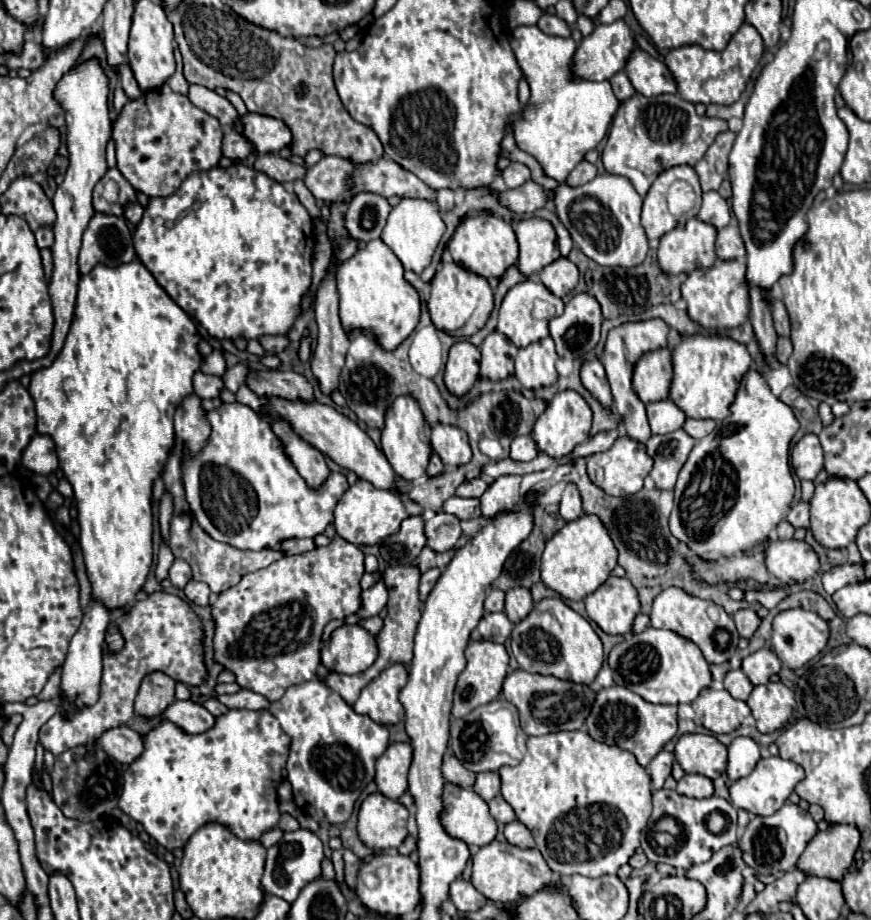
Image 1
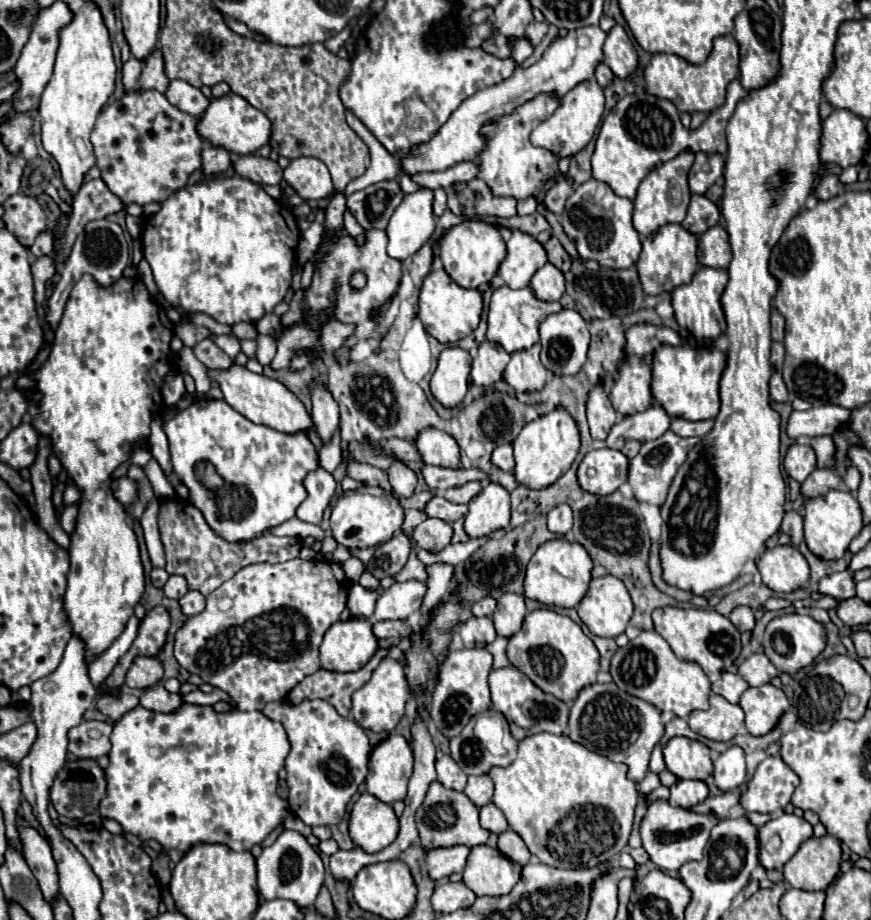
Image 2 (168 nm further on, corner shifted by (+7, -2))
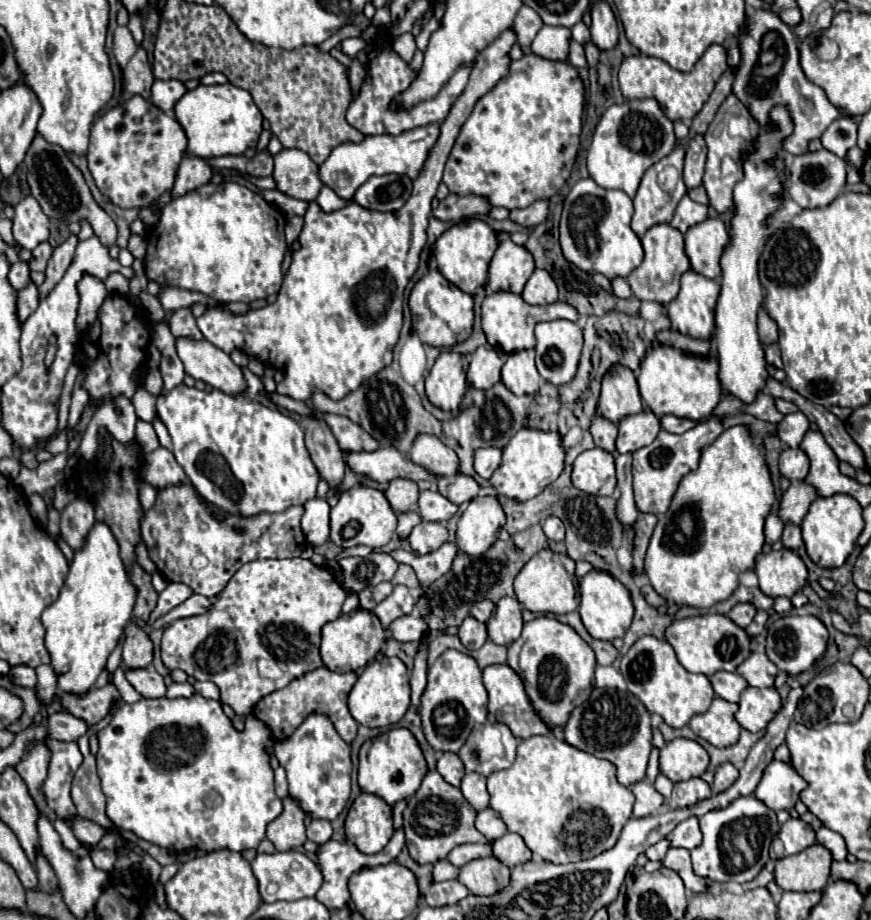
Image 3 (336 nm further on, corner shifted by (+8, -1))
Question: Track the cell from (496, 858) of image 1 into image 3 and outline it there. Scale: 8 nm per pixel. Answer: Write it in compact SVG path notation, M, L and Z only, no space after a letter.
M497 857L469 861L461 867L459 881L473 895L495 895L509 883L509 869Z

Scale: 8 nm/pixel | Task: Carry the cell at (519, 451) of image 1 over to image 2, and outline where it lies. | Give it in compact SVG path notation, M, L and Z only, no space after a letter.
M502 444L496 446L492 452L492 462L494 466L498 466L500 470L512 470L516 466L514 456L512 456L512 444Z

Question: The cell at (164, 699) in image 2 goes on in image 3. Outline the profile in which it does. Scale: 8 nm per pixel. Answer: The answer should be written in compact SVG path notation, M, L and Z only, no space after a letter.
M143 667L143 669L125 669L127 681L135 687L135 691L147 699L165 697L165 683L163 677L155 671L155 667Z

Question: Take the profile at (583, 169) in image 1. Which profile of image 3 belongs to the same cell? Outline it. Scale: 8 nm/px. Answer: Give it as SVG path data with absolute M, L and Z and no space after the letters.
M541 199L541 201L535 201L533 205L525 207L525 209L515 209L509 213L509 219L513 223L519 223L521 227L533 227L533 225L539 225L547 219L547 213L549 213L549 201Z

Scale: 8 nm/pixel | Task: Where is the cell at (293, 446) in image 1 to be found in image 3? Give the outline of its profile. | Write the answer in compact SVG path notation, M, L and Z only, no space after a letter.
M309 499L301 519L301 529L311 547L323 545L329 539L329 505L323 499Z

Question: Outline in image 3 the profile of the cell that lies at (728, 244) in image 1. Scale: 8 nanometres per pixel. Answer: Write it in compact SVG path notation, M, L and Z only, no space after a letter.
M709 217L691 227L685 233L685 255L691 261L691 269L707 279L719 279L719 259L729 241L727 227L719 217Z

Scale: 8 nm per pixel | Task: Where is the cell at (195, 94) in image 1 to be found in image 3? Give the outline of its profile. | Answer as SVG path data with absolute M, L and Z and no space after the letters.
M169 79L169 81L155 81L151 87L151 103L155 107L159 107L159 111L171 115L173 113L173 105L179 97L185 95L185 87L181 81L177 79Z

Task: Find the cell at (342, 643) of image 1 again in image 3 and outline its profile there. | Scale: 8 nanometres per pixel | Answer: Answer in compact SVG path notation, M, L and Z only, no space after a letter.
M357 609L349 615L339 615L335 621L329 621L321 631L321 659L323 665L331 671L357 671L365 667L383 647L385 629L381 627L375 613Z

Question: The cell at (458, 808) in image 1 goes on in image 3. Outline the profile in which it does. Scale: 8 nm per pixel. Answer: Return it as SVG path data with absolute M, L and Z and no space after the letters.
M429 771L425 777L423 777L423 783L421 787L417 789L415 797L411 797L407 801L407 807L403 811L403 831L405 831L405 841L407 841L407 849L409 849L409 855L417 861L417 863L435 863L435 861L441 861L449 855L449 851L457 845L463 845L463 843L479 843L483 841L485 837L475 829L473 821L475 821L475 815L477 811L467 803L467 799L463 797L461 789L449 785L437 771Z

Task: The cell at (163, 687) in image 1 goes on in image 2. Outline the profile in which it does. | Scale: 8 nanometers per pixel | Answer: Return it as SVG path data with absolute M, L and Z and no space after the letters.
M136 658L126 674L126 686L136 690L146 690L162 682L164 668L158 658Z

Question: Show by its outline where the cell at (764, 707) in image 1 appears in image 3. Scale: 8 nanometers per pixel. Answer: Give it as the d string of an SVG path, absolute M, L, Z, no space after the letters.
M747 687L741 693L739 711L735 713L735 719L743 729L757 733L767 727L767 723L775 717L779 709L781 709L781 697L773 687L771 689Z

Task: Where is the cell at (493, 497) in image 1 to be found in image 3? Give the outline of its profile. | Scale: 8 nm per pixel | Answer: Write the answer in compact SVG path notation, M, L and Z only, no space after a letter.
M495 495L475 497L457 523L457 547L467 555L485 553L505 525L505 513Z

